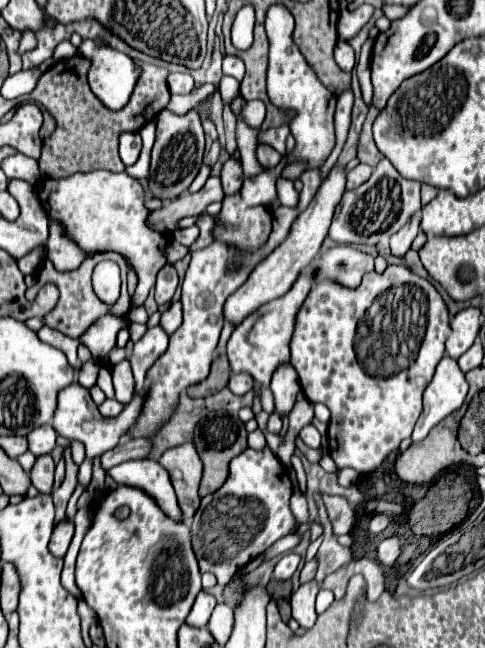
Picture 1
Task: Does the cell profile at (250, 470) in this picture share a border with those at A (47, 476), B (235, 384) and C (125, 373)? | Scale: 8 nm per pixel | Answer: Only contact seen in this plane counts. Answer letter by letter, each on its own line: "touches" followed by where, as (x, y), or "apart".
A: apart
B: apart
C: apart

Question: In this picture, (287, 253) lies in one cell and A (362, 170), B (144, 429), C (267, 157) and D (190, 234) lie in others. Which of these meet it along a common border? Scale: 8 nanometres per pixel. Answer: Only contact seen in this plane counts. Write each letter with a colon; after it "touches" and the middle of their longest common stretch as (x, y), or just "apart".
A: touches (345, 181)
B: touches (272, 251)
C: apart
D: apart

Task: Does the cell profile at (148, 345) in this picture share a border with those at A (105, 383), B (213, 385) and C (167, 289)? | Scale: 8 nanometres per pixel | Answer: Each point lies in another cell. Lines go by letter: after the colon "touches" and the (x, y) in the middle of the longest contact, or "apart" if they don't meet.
A: apart
B: apart
C: apart

